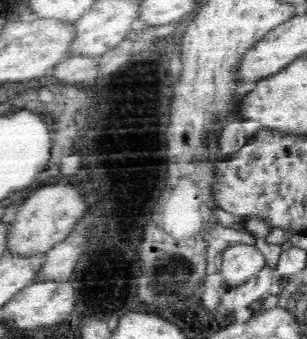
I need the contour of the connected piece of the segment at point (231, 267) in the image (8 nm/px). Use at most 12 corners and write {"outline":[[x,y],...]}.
{"outline":[[232,242],[222,251],[228,287],[242,285],[265,265],[254,245]]}

